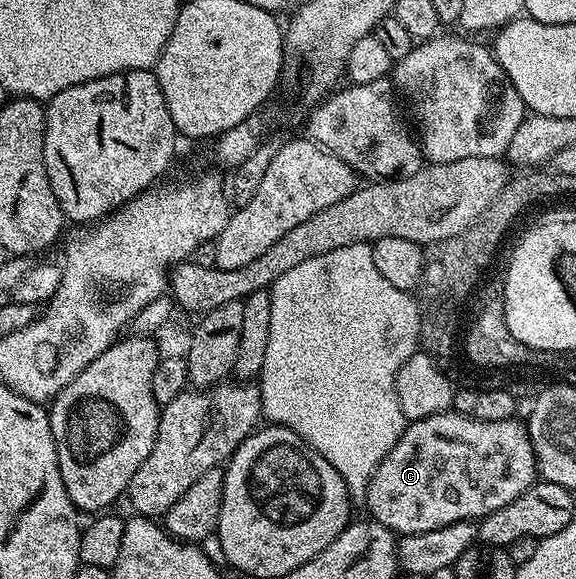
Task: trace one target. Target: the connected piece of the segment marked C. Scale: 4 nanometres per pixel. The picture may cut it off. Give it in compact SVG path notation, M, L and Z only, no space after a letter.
M447 410L409 421L368 482L364 507L370 511L369 519L380 522L395 534L411 536L440 530L440 526L452 526L461 520L474 522L500 510L500 506L508 506L508 502L531 488L538 476L538 459L534 456L530 433L520 420L480 422Z

